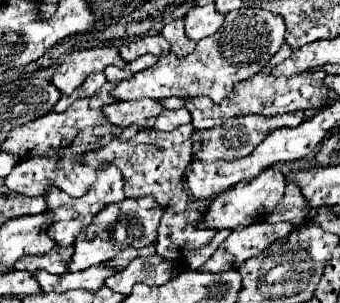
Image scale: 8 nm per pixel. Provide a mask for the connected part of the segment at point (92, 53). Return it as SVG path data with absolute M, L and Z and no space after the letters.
M99 47L83 49L65 57L65 61L53 73L53 85L61 95L71 95L91 73L103 71L109 65L125 67L125 61L119 57L117 47Z

